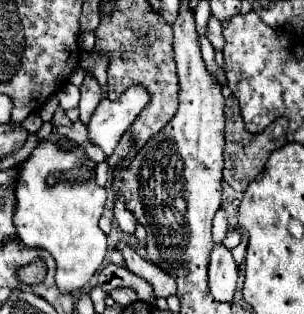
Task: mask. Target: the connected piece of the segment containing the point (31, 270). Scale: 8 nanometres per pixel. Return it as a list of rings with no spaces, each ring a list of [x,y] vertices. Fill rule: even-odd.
[[[37,260],[37,264],[29,264],[25,268],[21,268],[21,278],[27,284],[37,284],[45,278],[45,264],[41,264],[41,260]]]

